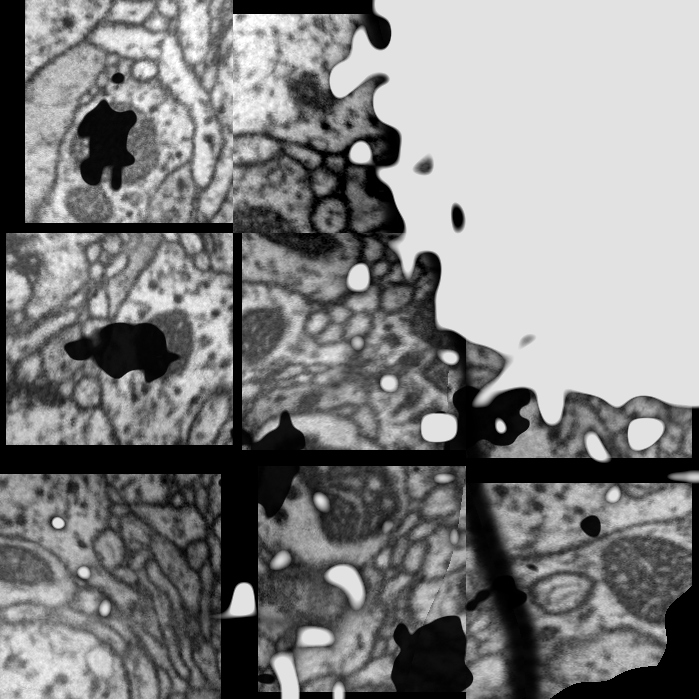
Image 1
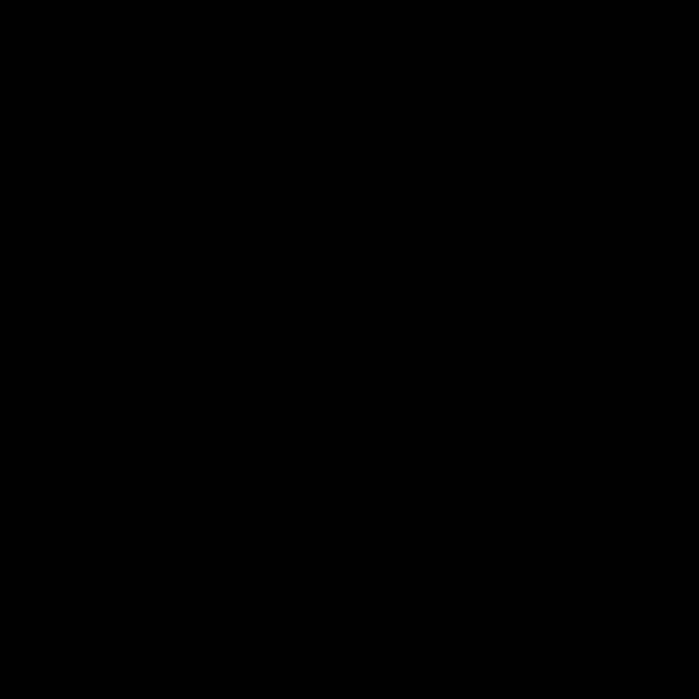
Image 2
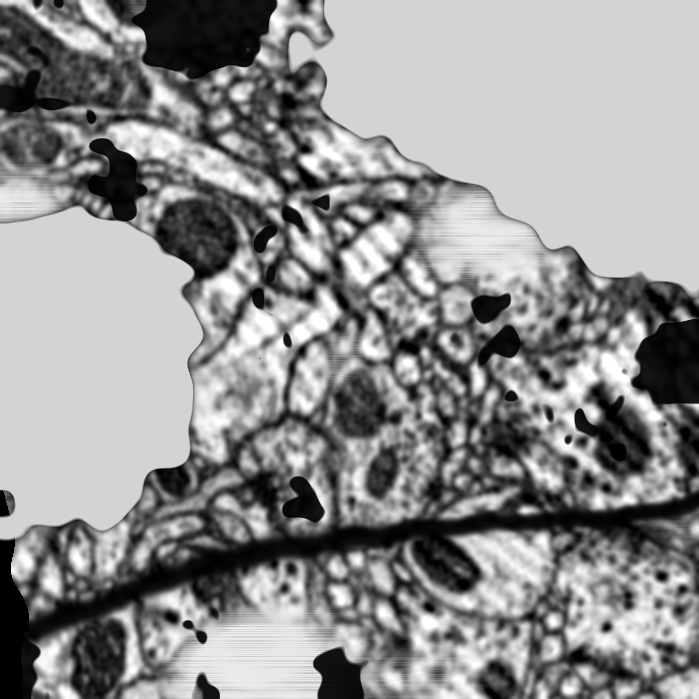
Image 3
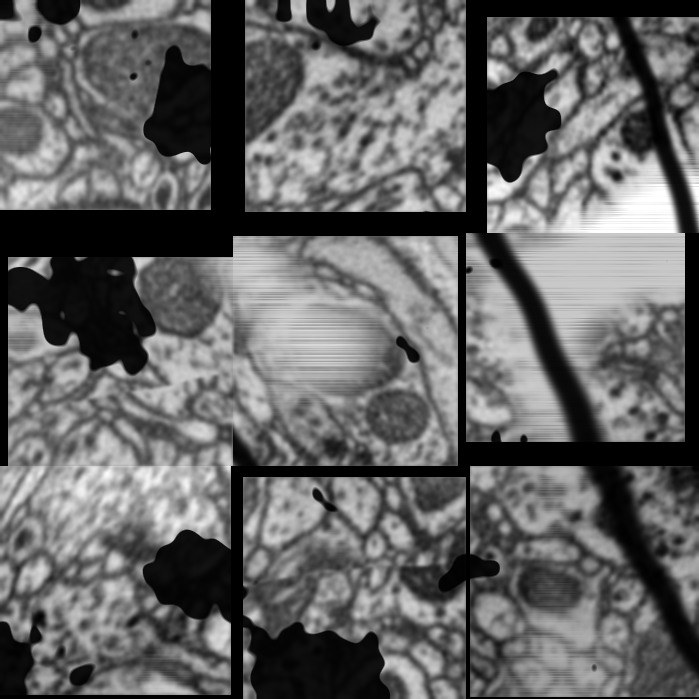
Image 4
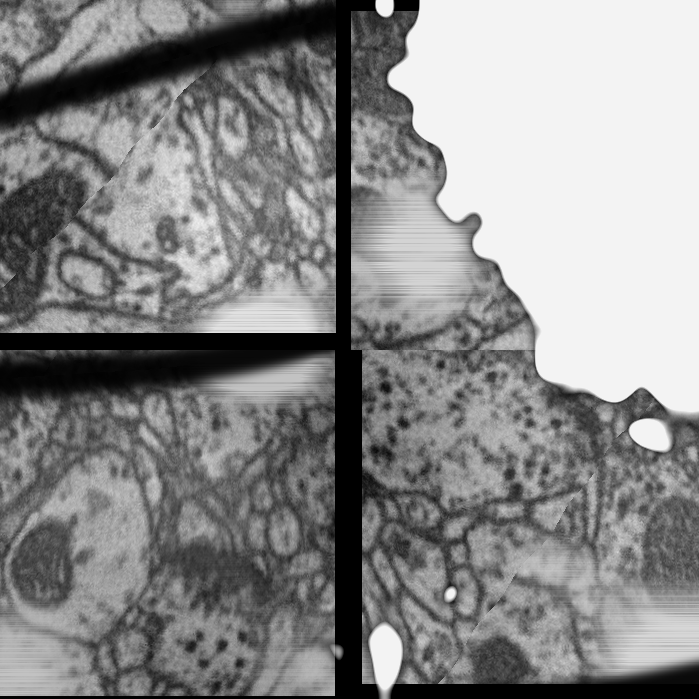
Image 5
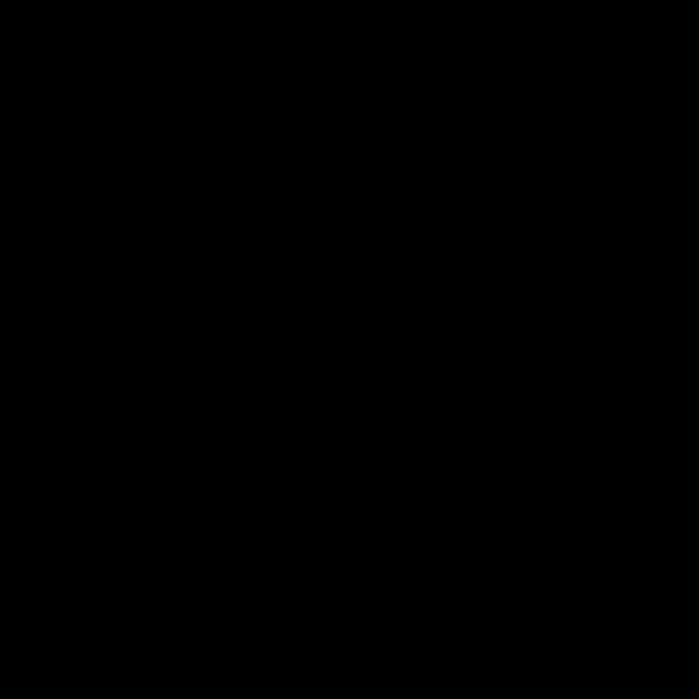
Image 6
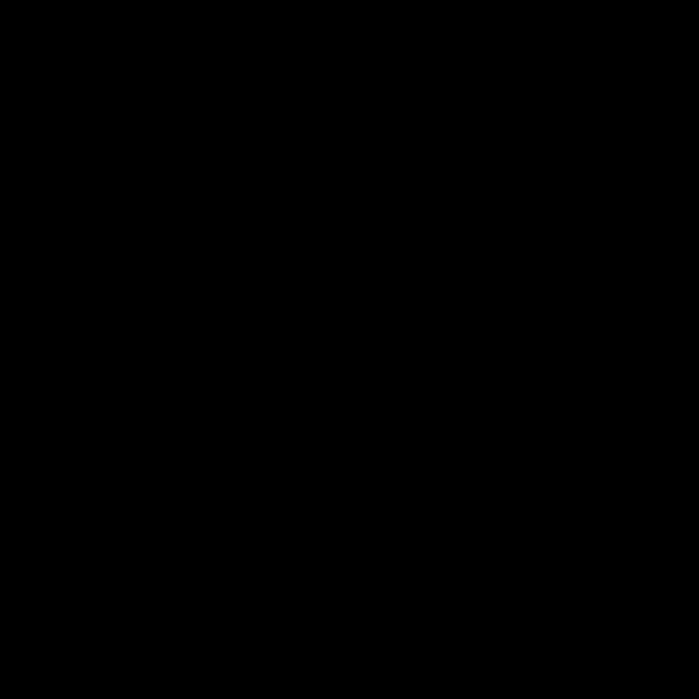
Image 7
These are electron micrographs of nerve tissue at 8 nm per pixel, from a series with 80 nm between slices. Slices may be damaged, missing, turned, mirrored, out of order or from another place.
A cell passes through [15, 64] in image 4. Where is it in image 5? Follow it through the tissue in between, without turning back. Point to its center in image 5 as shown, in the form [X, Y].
[305, 220]

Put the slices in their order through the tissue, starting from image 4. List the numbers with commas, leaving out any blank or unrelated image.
4, 1, 5, 3

